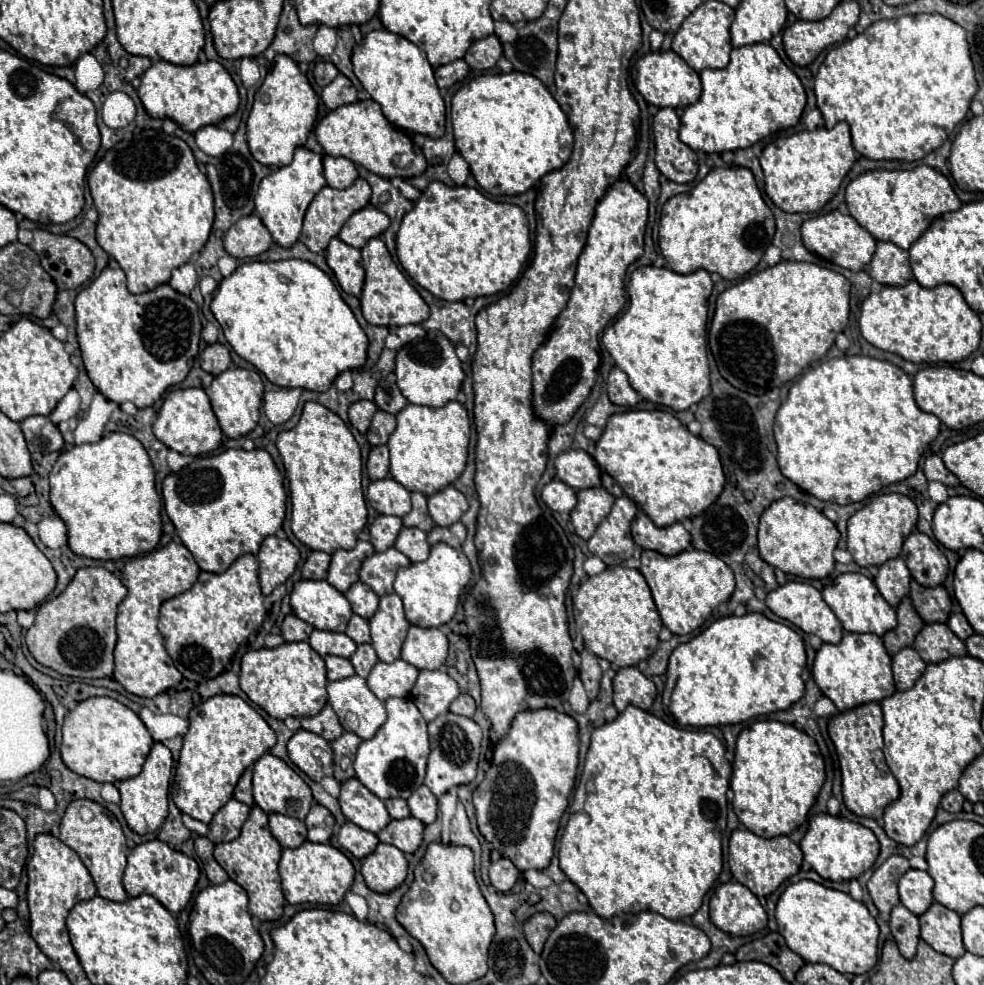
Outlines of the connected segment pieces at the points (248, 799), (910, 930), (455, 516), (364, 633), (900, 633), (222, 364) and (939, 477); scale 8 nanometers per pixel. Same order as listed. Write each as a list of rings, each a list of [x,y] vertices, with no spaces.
[[[248,767],[242,773],[242,777],[240,777],[240,781],[238,781],[236,789],[234,789],[234,799],[242,801],[246,805],[254,805],[254,797],[252,797],[252,767]]]
[[[896,905],[890,915],[890,931],[906,959],[912,959],[916,953],[916,945],[920,941],[920,925],[918,917],[910,913],[904,905]]]
[[[448,485],[442,491],[436,491],[428,497],[428,513],[440,527],[450,527],[468,511],[466,497],[454,487]]]
[[[354,615],[350,621],[348,621],[348,627],[344,631],[352,641],[356,641],[358,645],[360,643],[370,643],[370,627],[368,627],[368,619],[360,617],[360,615]]]
[[[904,597],[900,601],[900,605],[896,607],[896,613],[898,613],[898,625],[894,629],[886,631],[882,637],[890,655],[896,655],[900,649],[912,645],[916,639],[916,633],[924,627],[924,621],[912,607],[910,597]]]
[[[212,343],[200,353],[200,367],[212,375],[220,375],[230,367],[230,353],[222,343]]]
[[[930,455],[924,463],[924,475],[928,477],[928,481],[940,481],[944,485],[958,485],[958,477],[954,473],[950,473],[944,465],[944,461],[938,455]]]

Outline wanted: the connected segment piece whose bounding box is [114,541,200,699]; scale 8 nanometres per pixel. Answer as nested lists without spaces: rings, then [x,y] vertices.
[[[168,543],[152,553],[138,555],[126,561],[122,569],[122,583],[126,585],[127,595],[118,605],[116,617],[117,643],[114,649],[114,679],[138,697],[156,697],[158,693],[174,687],[182,681],[182,673],[174,667],[170,655],[164,649],[164,639],[158,631],[158,611],[160,605],[188,591],[200,573],[196,559],[182,543]]]

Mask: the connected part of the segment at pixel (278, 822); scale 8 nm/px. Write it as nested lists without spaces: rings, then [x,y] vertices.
[[[270,813],[268,827],[282,847],[300,847],[306,841],[306,825],[300,819]]]

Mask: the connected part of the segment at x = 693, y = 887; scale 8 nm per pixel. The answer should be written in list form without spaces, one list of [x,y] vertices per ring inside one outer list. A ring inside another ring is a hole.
[[[634,705],[624,709],[614,721],[604,723],[602,727],[594,729],[592,743],[584,761],[584,768],[579,778],[578,787],[574,791],[574,799],[570,805],[570,817],[566,829],[560,837],[560,869],[568,875],[568,879],[580,887],[580,891],[588,897],[590,907],[600,917],[612,917],[618,913],[638,913],[638,911],[656,911],[666,919],[684,919],[696,913],[702,905],[704,895],[714,885],[722,869],[722,831],[726,829],[726,814],[728,801],[726,793],[732,775],[732,765],[724,759],[724,745],[718,737],[708,731],[692,731],[664,723],[656,715],[642,711]]]

